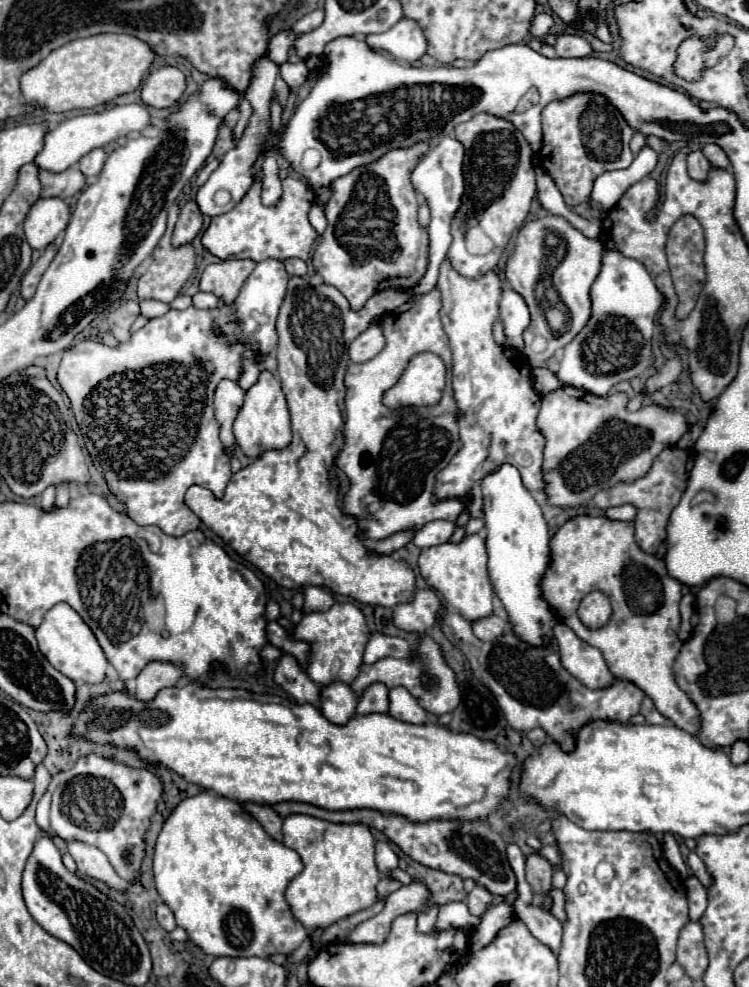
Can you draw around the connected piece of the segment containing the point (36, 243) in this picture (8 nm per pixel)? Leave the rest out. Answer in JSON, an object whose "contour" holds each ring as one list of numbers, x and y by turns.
{"contour":[[39,199,25,217,25,235,33,249,45,249,69,223,69,207,63,199]]}

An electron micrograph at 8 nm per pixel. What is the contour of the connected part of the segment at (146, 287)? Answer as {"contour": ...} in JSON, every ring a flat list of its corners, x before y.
{"contour":[[173,203,169,207,169,223,167,223,167,231,165,235,161,237,161,241,157,243,153,255,151,255,151,261,147,265,147,271,139,277,137,281,137,295,139,299,159,299,159,301,173,301,181,287,187,283,187,279,191,277,193,269,195,269,195,251,193,251,193,245,183,245,179,249,173,249,171,245,171,233,173,233,173,227,175,227,175,221,177,221,177,215,179,215,179,205]]}

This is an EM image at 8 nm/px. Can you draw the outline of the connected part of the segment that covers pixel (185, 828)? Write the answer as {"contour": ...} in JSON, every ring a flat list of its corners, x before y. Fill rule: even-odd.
{"contour":[[203,791,195,797,183,799,165,821,153,857,155,885,179,927,189,935,189,941,203,953,213,957,263,957,275,953,289,955,305,937,307,929,293,917,287,901,285,887,293,877,303,871,303,861,297,851,271,839,259,821,243,811,237,801]]}

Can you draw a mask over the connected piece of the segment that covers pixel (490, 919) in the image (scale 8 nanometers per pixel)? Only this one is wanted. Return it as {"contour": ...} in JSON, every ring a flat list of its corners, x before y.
{"contour":[[509,905,489,907,481,919,481,925,475,927,473,933,476,937,479,936,481,947,485,947,485,943,491,943,493,935,497,935,497,931,501,927,505,927,505,923,509,923,509,919,513,919,513,907,509,907]]}

